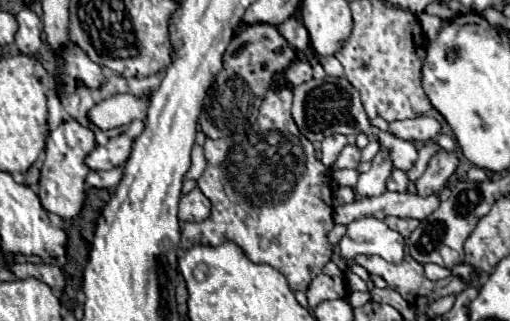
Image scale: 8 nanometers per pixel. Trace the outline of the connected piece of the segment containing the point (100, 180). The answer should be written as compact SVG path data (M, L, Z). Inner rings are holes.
M115 167L109 171L91 171L87 177L87 183L99 189L113 189L119 185L123 177L123 167Z

